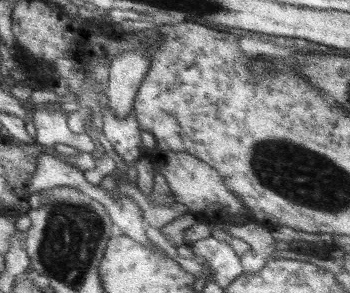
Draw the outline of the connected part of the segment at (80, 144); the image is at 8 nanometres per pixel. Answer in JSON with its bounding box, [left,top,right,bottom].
[30,102,95,153]

